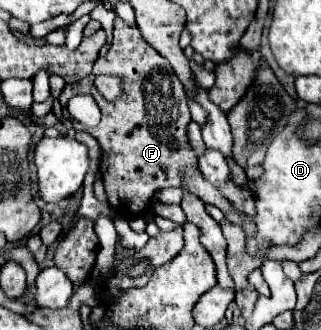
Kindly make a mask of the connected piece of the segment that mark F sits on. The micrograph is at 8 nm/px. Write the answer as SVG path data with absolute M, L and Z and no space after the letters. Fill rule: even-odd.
M116 17L114 21L114 41L112 41L112 47L110 51L104 55L104 57L98 57L96 63L94 63L94 69L88 77L84 77L82 81L76 81L76 83L66 83L64 91L60 93L58 101L62 105L62 117L64 119L70 119L72 121L72 127L76 131L80 131L80 121L68 117L68 111L66 111L66 105L68 105L68 99L74 97L74 95L80 95L80 93L88 93L96 99L100 111L102 111L102 121L94 127L94 129L88 129L88 133L92 137L98 139L100 147L102 147L102 163L100 163L100 173L102 173L102 181L104 181L104 189L106 189L106 195L108 195L108 203L114 211L116 217L140 217L140 215L146 215L152 207L152 197L164 189L164 187L180 187L180 189L186 189L190 193L194 193L196 197L200 197L204 203L210 203L210 205L216 205L228 219L230 223L238 223L240 227L244 227L246 233L250 233L252 227L252 219L240 211L236 211L230 201L226 201L218 189L214 185L210 185L210 181L206 181L198 169L198 161L196 161L196 153L188 141L188 123L190 123L190 111L188 111L188 99L186 99L186 91L184 91L184 85L180 83L180 79L176 77L174 69L170 69L168 61L158 55L156 49L150 49L150 45L142 39L140 31L134 29L134 27L128 27L120 17ZM96 75L120 75L124 79L124 95L118 103L108 103L92 85L94 77Z

